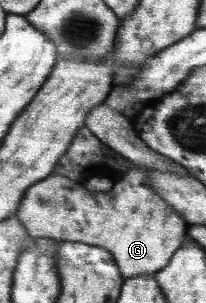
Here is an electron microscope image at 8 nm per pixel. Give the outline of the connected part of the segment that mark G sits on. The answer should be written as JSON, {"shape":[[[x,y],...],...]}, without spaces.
{"shape":[[[134,167],[116,179],[110,190],[100,193],[94,191],[92,195],[86,197],[84,197],[84,185],[68,179],[67,176],[50,174],[27,190],[16,216],[32,237],[82,242],[106,248],[113,255],[120,276],[125,280],[138,274],[154,274],[167,266],[175,251],[182,245],[182,241],[186,239],[184,235],[189,227],[180,212],[177,212],[172,204],[169,204],[151,186],[148,171]]]}

